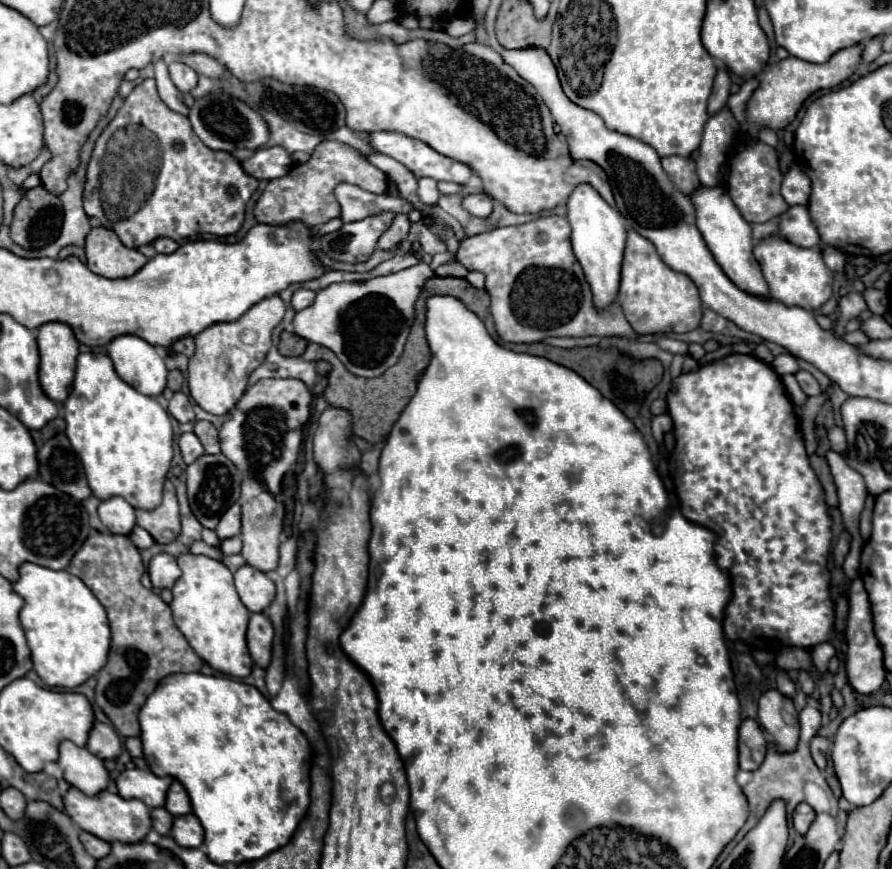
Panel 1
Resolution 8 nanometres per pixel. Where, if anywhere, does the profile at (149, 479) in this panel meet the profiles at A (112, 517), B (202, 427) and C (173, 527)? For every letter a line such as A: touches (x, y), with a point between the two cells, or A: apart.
A: touches (123, 498)
B: apart
C: touches (158, 504)

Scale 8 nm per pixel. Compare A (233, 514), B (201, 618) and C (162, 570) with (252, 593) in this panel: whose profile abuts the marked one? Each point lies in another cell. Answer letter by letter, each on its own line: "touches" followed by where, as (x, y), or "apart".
A: apart
B: touches (239, 595)
C: apart

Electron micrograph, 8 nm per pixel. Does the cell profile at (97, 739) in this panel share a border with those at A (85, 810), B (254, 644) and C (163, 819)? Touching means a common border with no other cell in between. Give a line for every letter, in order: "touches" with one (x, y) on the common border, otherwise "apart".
A: apart
B: apart
C: apart

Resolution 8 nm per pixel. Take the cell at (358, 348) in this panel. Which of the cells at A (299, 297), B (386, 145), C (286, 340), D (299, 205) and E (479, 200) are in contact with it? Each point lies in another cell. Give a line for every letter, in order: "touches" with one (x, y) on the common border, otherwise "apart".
A: touches (307, 306)
B: apart
C: touches (299, 336)
D: apart
E: apart

